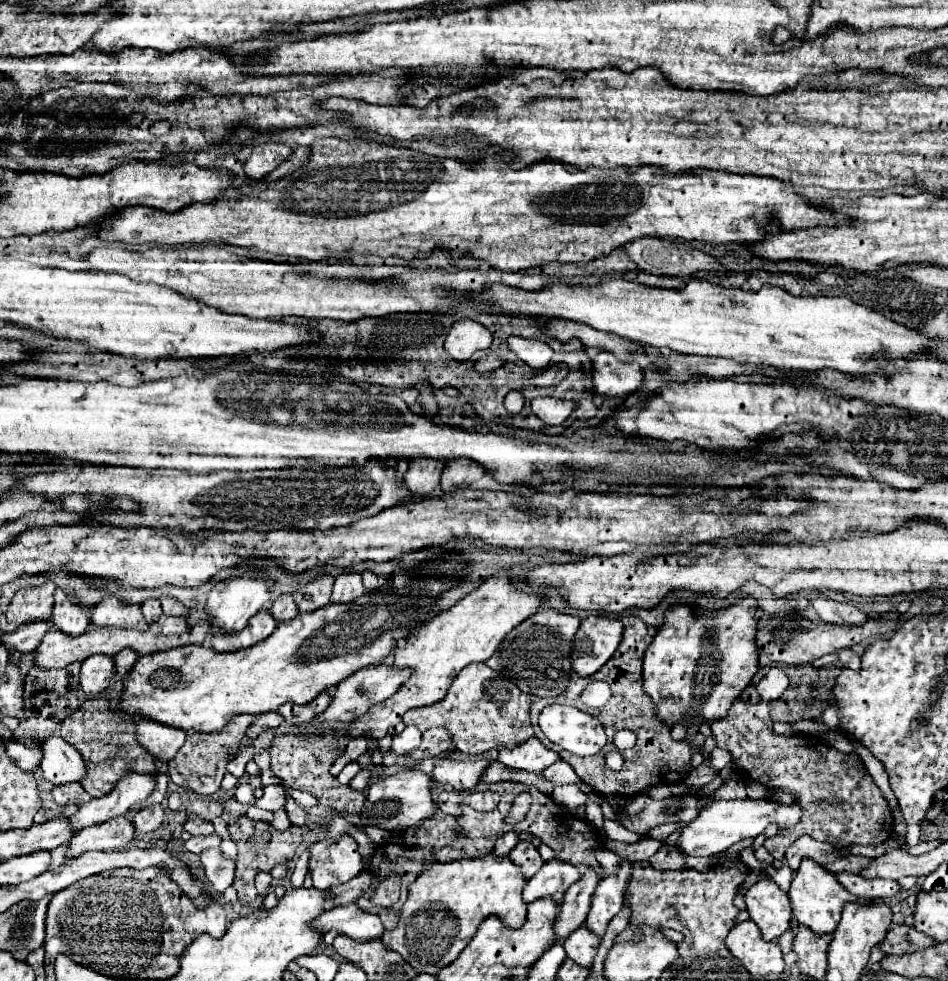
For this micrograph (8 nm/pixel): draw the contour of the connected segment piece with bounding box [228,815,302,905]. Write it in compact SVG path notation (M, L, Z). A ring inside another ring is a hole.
M246 815L234 819L228 823L228 831L232 841L236 841L238 845L238 861L236 861L236 877L232 887L238 891L238 899L248 905L254 903L258 893L254 887L254 877L258 871L270 871L272 867L280 865L280 863L290 863L302 843L302 829L296 825L290 825L286 831L278 831L274 829L270 823L266 821L252 821Z

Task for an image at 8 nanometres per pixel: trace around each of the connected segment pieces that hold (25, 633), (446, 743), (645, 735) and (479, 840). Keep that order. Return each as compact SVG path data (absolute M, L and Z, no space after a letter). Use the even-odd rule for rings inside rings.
M30 621L30 625L22 625L16 629L16 633L2 637L2 641L6 643L8 649L14 651L34 651L38 647L38 641L42 641L42 637L46 635L46 629L50 629L50 621Z
M434 727L424 731L422 745L410 753L414 759L428 759L428 757L440 757L446 751L454 749L454 741L450 741L450 733L442 727Z
M636 615L622 617L622 623L624 623L624 637L622 637L618 653L614 653L614 657L598 673L594 673L594 677L588 677L588 681L604 681L606 679L606 683L612 689L612 697L610 697L608 705L602 707L600 711L596 711L596 717L602 721L610 741L600 753L596 753L592 757L568 755L566 751L560 753L560 757L566 759L576 769L580 779L586 781L598 795L612 797L612 799L634 799L636 795L644 793L652 785L676 785L676 783L682 783L682 779L692 769L690 767L692 753L702 751L706 737L698 731L692 737L692 745L690 745L688 739L674 741L672 735L670 735L670 727L666 723L662 723L654 715L654 701L642 689L642 657L644 657L644 651L646 651L646 647L650 645L650 641L654 637L654 629L650 625L646 625ZM626 727L632 729L638 735L636 747L622 751L624 767L620 771L610 771L604 765L604 757L612 749L614 733L618 729L626 729Z
M500 781L500 783L480 783L476 787L476 791L496 791L500 793L500 803L494 811L488 811L488 813L482 813L482 811L474 811L472 807L464 805L462 807L462 815L454 817L454 815L446 815L442 811L436 811L430 819L422 821L418 825L418 831L416 827L410 827L404 831L404 837L406 841L414 843L414 845L420 845L420 847L432 847L434 851L432 857L434 861L456 861L456 859L462 859L462 857L480 857L484 853L490 853L494 849L494 841L504 833L504 831L510 831L510 823L506 823L506 815L508 811L512 809L512 803L514 799L524 793L524 791L530 791L528 785L524 783L512 783L512 781Z

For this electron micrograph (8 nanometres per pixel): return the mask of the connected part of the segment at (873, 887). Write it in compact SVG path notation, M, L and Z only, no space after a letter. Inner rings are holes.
M836 873L836 879L856 897L870 897L870 899L890 899L900 893L900 885L890 879L866 879L862 875L852 873Z

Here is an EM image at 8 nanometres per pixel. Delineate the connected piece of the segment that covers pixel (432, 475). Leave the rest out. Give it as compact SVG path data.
M424 457L410 461L410 469L404 477L406 487L414 495L430 495L436 489L436 485L440 483L440 475L442 475L444 465L446 465L444 461L424 459Z

